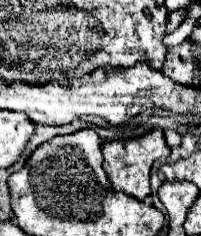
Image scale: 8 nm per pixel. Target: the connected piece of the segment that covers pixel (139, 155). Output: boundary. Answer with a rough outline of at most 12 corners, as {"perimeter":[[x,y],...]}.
{"perimeter":[[162,129],[106,141],[114,191],[150,195],[150,169],[168,157]]}

